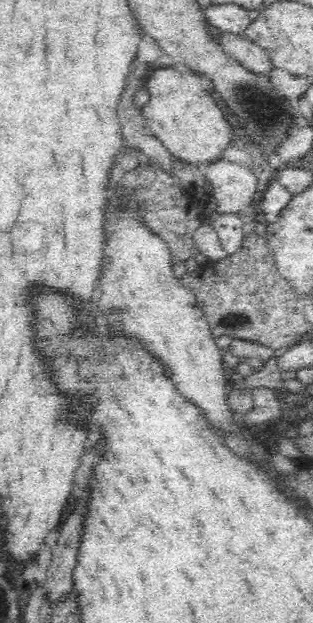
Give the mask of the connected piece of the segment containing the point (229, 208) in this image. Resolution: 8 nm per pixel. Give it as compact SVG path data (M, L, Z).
M225 159L211 162L204 174L212 184L215 207L199 214L200 225L211 224L216 215L243 214L257 193L257 178L251 170Z

